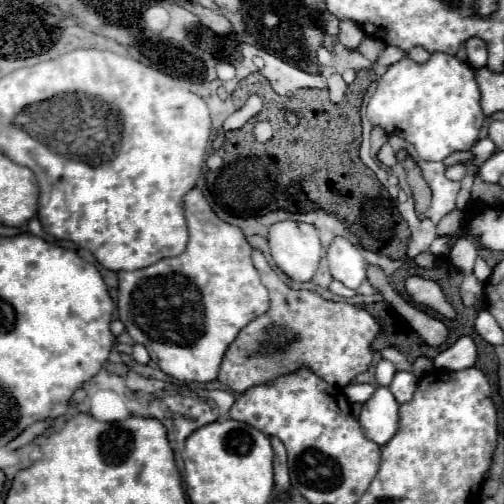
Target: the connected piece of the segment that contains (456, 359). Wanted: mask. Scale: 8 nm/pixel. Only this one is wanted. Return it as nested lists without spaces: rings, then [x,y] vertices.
[[[461,336],[453,346],[437,354],[433,362],[437,368],[443,370],[463,370],[463,368],[471,368],[475,360],[477,360],[475,342],[469,336]]]

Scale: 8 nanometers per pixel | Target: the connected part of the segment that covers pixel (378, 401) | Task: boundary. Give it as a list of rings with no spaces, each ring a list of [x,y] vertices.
[[[379,386],[375,394],[363,404],[359,416],[361,428],[369,440],[385,446],[399,428],[399,404],[389,388]]]

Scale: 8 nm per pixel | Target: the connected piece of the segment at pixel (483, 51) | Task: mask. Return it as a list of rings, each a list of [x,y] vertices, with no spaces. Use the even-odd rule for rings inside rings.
[[[469,38],[465,42],[465,50],[467,50],[467,62],[473,68],[487,66],[487,48],[485,48],[485,42],[481,38]]]

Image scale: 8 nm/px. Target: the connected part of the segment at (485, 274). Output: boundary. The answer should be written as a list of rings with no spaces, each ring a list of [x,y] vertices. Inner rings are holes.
[[[477,256],[477,262],[475,262],[475,278],[481,282],[481,284],[485,284],[485,280],[489,280],[489,276],[491,276],[491,266],[481,258],[481,256]]]

